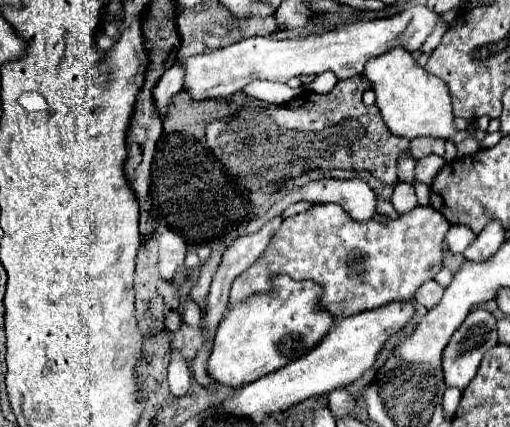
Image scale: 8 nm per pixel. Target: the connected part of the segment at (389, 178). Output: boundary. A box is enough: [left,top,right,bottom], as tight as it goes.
[206,76,410,192]

